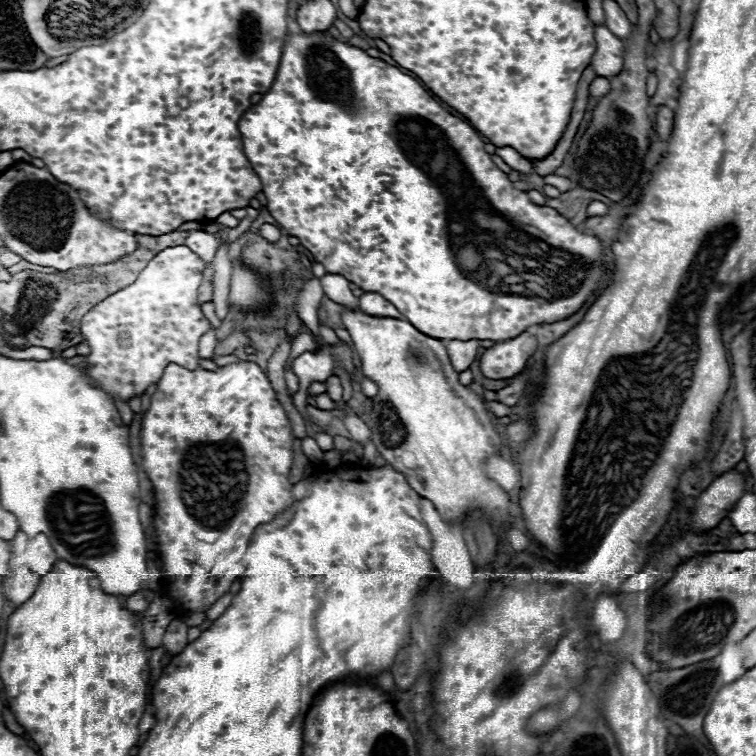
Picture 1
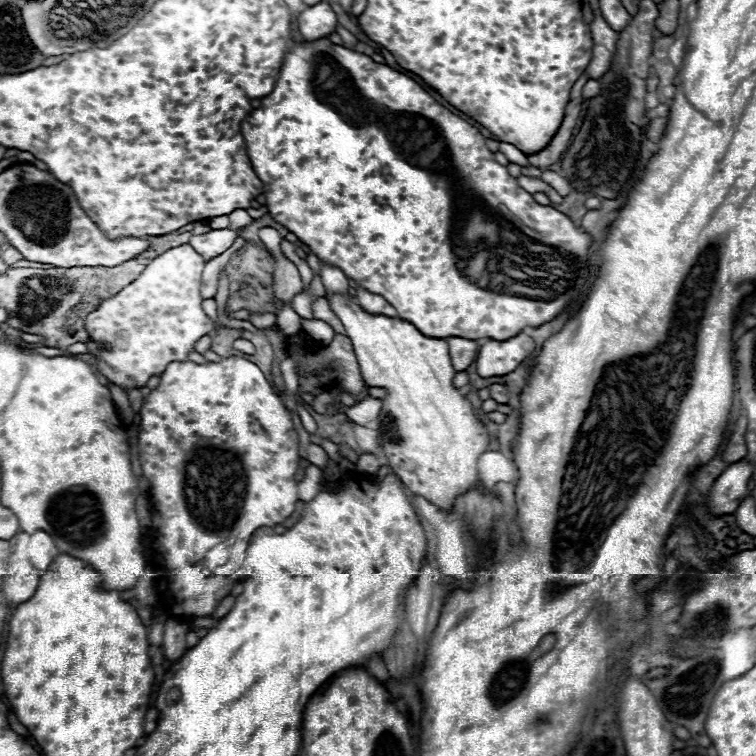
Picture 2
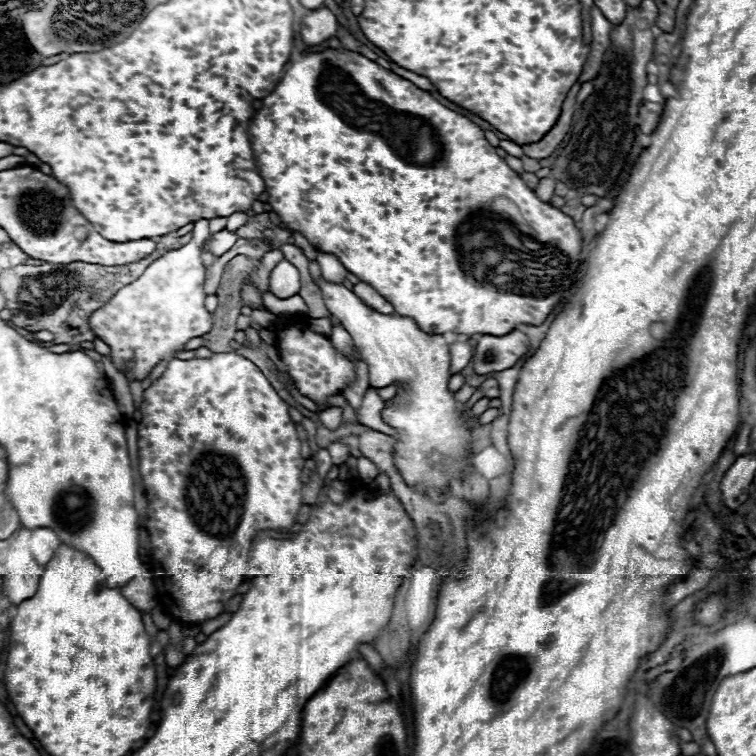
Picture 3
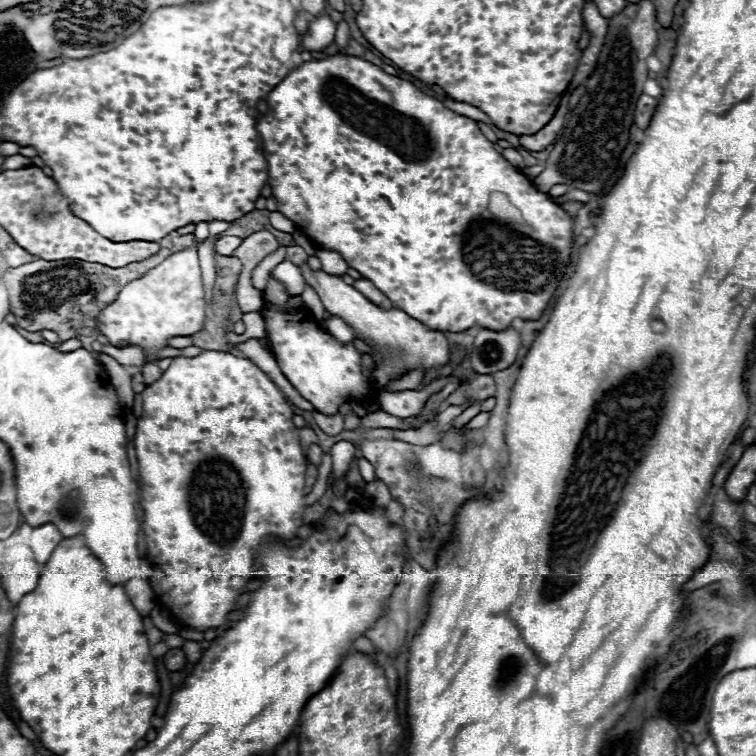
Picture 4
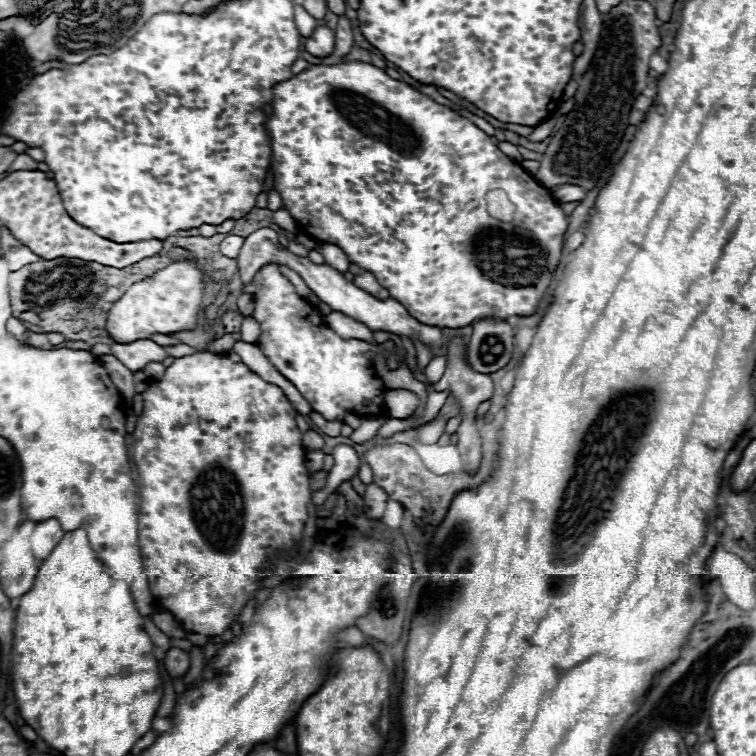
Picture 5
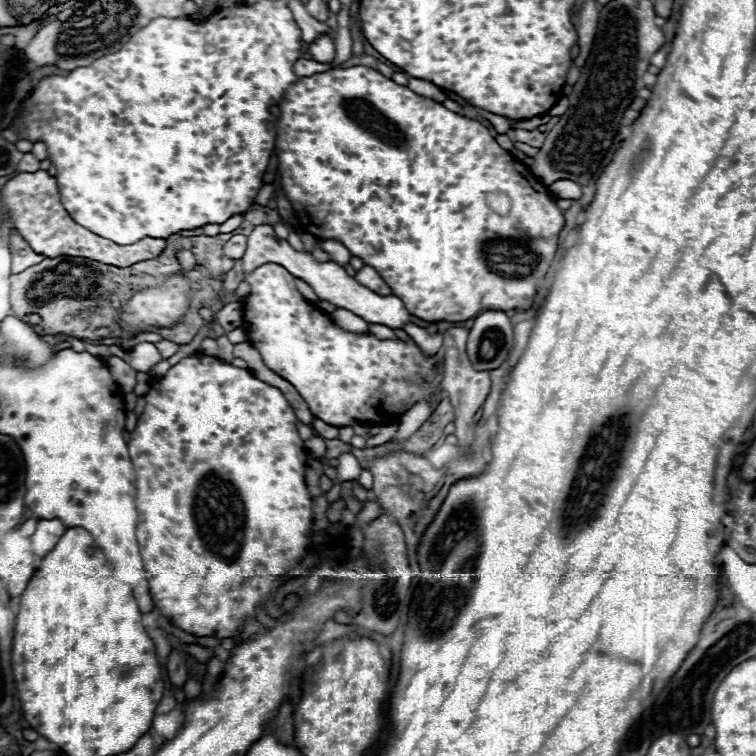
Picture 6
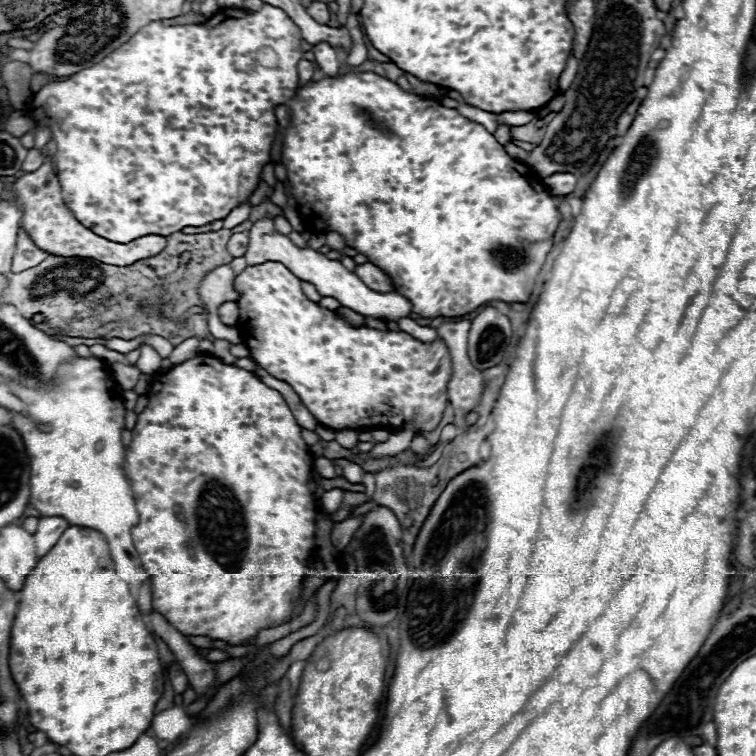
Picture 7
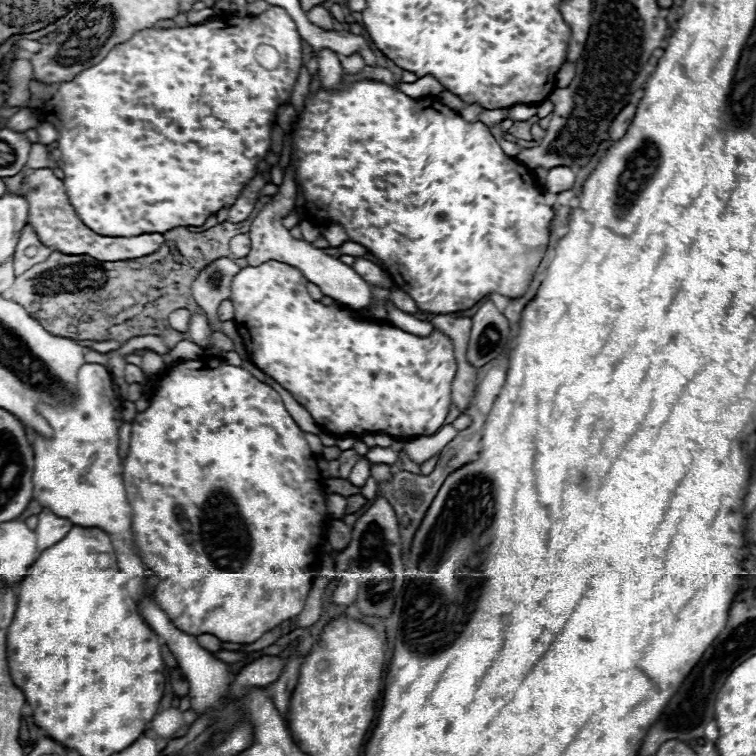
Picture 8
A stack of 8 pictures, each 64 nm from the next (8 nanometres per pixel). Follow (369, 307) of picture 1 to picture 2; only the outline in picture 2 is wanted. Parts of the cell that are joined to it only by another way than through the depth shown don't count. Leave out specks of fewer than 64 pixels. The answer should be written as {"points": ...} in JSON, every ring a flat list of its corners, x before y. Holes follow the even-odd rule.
{"points":[[358,288,356,300,370,314,390,314,390,318,396,318,398,316,396,310,394,310,394,306,390,306,380,294,372,294,372,292,364,290,364,288]]}

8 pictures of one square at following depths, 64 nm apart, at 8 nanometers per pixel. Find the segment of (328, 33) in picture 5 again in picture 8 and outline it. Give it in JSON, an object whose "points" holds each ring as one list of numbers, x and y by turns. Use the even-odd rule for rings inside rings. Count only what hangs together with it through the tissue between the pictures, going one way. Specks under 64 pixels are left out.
{"points":[[318,50,318,74,320,74,320,82,324,88,334,90,340,86,342,82,342,66,338,60,338,54,332,50]]}

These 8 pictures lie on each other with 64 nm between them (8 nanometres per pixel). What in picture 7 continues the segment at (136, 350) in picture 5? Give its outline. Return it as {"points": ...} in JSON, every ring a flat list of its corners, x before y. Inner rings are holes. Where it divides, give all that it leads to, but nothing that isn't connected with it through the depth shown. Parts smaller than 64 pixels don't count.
{"points":[[142,344,138,350,140,350,140,358,138,358,138,362,136,362,136,368,138,368,142,374,154,374,154,372,158,370,162,358,160,358,158,352,156,352,152,346,148,346,148,344]]}

